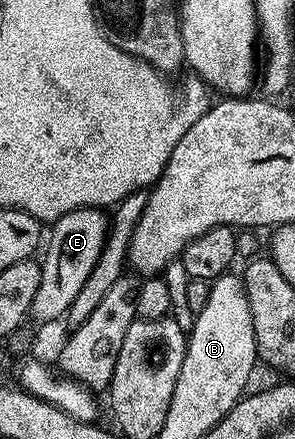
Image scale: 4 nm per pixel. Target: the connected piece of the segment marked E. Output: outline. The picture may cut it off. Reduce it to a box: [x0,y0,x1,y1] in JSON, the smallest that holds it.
[33,208,108,321]

